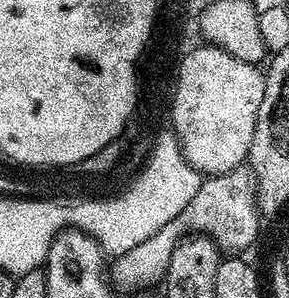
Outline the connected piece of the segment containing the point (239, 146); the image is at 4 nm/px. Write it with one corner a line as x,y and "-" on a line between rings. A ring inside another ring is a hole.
221,48
199,50
183,62
183,78
179,78
179,98
175,98
175,126
179,126
179,147
185,160
200,175
224,174
237,169
248,161
253,144
253,132
257,124
257,112
265,96
264,71
256,63
237,60

